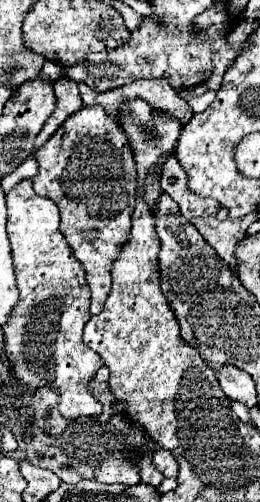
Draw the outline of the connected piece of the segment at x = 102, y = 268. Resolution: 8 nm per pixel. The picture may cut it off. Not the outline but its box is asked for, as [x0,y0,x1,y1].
[33,106,135,314]

